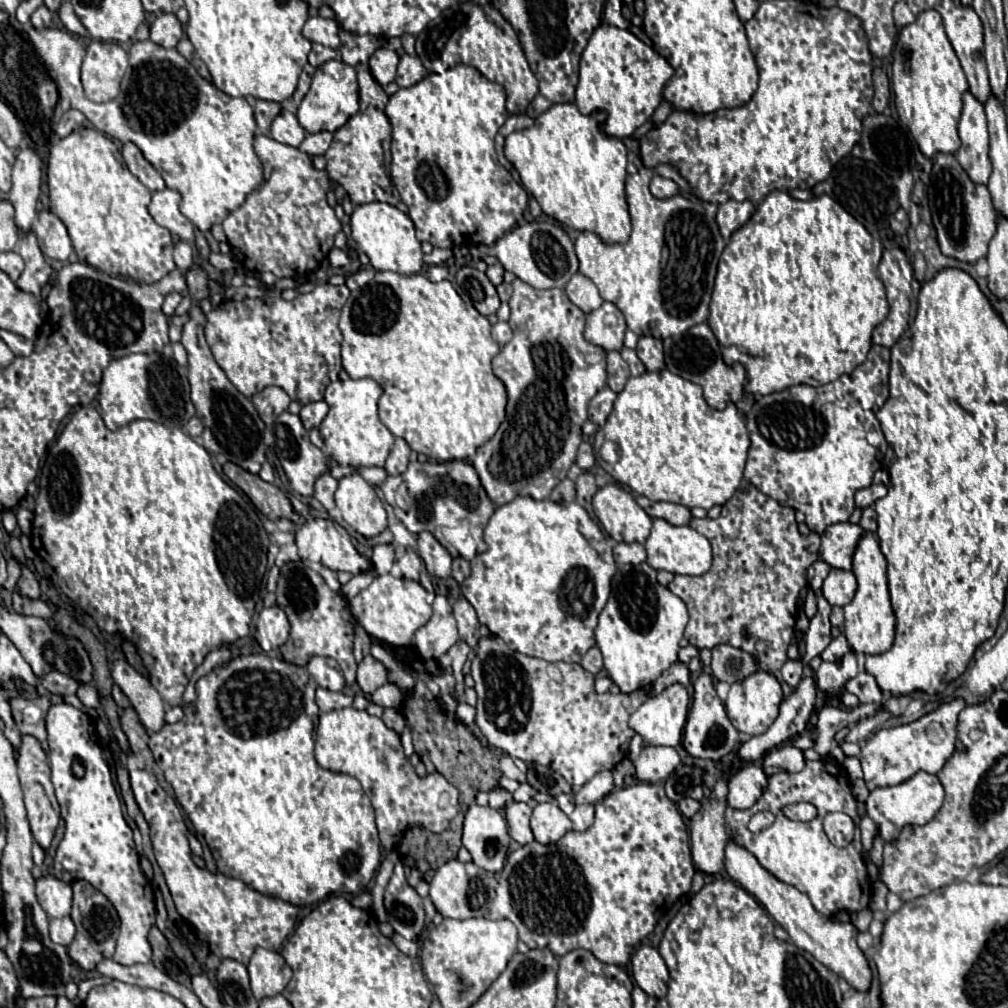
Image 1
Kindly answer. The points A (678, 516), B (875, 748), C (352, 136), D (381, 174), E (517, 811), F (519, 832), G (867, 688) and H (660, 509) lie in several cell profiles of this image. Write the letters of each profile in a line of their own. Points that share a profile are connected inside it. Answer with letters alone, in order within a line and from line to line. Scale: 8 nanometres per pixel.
A H
B
C D
E F
G

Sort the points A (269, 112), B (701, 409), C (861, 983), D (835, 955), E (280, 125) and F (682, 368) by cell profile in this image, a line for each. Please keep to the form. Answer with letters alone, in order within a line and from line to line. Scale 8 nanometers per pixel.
A
B
C D
E
F

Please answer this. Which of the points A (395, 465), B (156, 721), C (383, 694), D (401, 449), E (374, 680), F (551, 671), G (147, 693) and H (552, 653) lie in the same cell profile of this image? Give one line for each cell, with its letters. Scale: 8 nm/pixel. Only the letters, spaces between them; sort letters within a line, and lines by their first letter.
A D
B G
C
E
F
H

